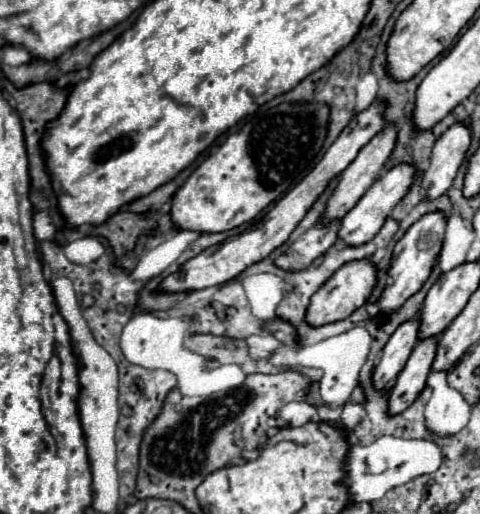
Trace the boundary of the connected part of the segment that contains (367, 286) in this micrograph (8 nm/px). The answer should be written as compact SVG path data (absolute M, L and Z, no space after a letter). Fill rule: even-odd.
M361 258L357 262L341 266L341 270L337 270L337 274L333 274L311 298L311 304L307 308L307 322L313 326L321 326L347 318L351 312L355 312L367 302L375 284L377 284L377 266L373 264L371 258Z

